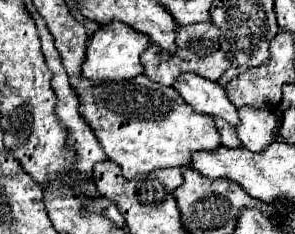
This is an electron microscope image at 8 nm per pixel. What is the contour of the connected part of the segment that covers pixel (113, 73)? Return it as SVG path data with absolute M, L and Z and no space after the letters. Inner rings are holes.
M113 22L107 26L101 26L89 46L87 46L87 54L85 54L85 62L81 68L81 76L91 80L91 82L121 82L121 80L131 80L139 74L143 74L143 64L139 62L141 52L145 52L149 48L149 36L133 30L131 26L123 24L123 22Z

